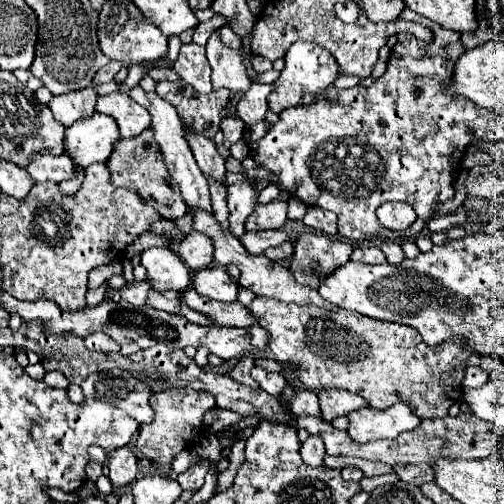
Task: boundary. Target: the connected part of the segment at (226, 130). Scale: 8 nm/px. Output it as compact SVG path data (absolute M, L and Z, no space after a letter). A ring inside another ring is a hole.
M223 119L221 121L221 131L225 135L227 141L231 143L237 143L239 139L243 139L243 133L245 133L245 123L241 123L241 119Z

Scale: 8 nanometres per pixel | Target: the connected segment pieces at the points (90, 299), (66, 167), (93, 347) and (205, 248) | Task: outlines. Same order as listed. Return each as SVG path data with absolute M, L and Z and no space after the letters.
M103 284L99 289L89 289L86 295L86 306L94 307L104 300L105 293L111 289L108 284Z
M35 155L33 163L27 167L27 173L37 181L37 183L45 183L45 181L53 181L53 183L61 183L65 179L73 179L75 177L75 169L73 163L67 155Z
M93 333L85 337L85 347L89 347L89 351L105 351L105 353L119 351L119 345L113 339L109 339L105 333Z
M191 231L179 243L179 257L189 269L199 271L213 263L213 247L209 247L209 239L205 239L205 235L197 235L197 231Z

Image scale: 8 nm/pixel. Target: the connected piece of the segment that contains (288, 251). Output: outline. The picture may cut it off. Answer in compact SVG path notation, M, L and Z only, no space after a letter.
M283 243L279 247L271 247L263 253L265 257L269 257L271 261L287 261L293 255L293 245L291 243Z

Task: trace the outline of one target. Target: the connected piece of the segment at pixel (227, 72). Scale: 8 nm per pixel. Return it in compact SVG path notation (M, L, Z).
M213 33L207 43L207 59L213 69L213 73L211 73L213 89L229 89L231 97L249 89L251 79L247 75L245 57L247 57L245 47L233 51L231 47L227 47L219 41L217 33Z

